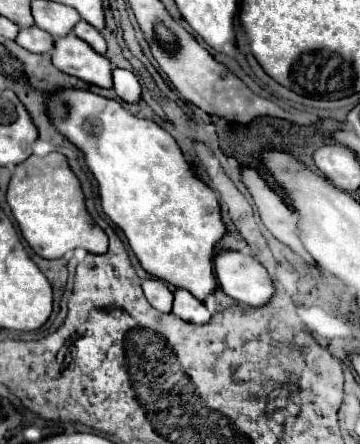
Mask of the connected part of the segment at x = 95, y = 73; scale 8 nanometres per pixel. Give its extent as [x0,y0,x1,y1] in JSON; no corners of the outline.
[52,33,112,89]

